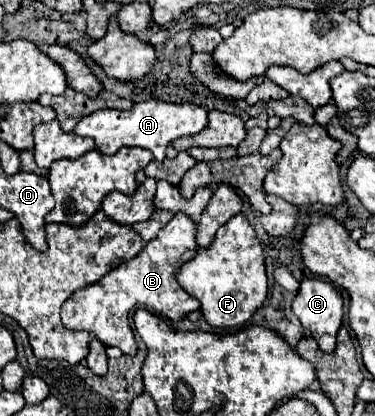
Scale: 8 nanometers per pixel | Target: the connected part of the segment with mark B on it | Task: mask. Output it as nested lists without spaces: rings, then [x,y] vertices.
[[[177,212],[133,260],[123,262],[99,282],[77,290],[69,300],[65,300],[61,306],[63,326],[69,330],[87,330],[105,346],[117,346],[123,354],[135,354],[137,344],[129,326],[129,312],[133,308],[149,308],[171,320],[181,320],[189,312],[199,310],[199,300],[189,296],[177,282],[179,266],[191,260],[197,252],[195,234],[197,224],[187,214]]]

